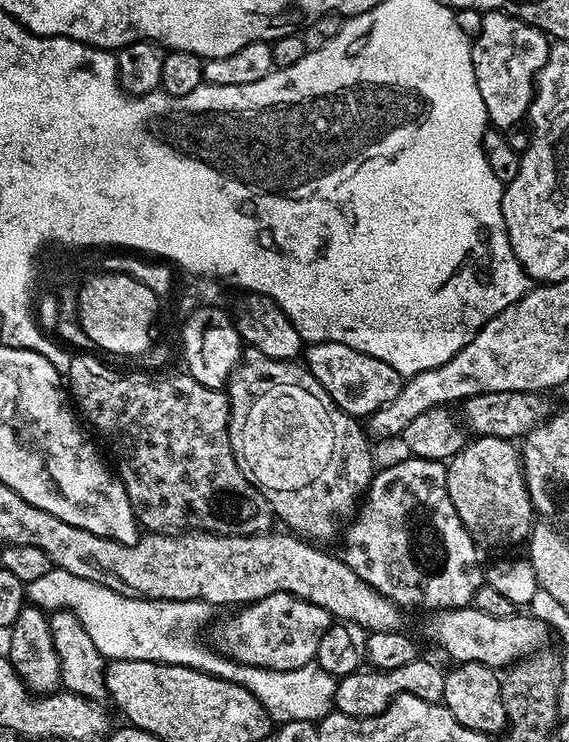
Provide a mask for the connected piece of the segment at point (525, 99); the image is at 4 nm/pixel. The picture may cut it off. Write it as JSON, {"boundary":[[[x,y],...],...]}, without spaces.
{"boundary":[[[509,12],[483,13],[481,32],[472,40],[472,61],[474,78],[493,129],[508,129],[527,117],[536,76],[548,60],[549,47],[549,37],[519,16],[511,16]]]}

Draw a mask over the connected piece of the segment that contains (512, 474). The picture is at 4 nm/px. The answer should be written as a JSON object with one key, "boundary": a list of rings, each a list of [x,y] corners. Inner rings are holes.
{"boundary":[[[493,436],[473,437],[465,443],[459,454],[450,459],[446,467],[447,493],[450,494],[454,510],[458,511],[464,529],[479,547],[523,543],[527,539],[534,523],[534,509],[525,482],[524,465],[513,441]]]}

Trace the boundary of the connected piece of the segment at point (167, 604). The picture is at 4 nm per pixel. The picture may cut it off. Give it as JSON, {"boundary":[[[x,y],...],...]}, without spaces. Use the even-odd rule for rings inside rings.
{"boundary":[[[55,566],[27,584],[26,600],[49,614],[60,609],[72,611],[90,634],[94,646],[98,646],[108,660],[156,660],[159,664],[181,664],[241,684],[250,690],[250,694],[254,694],[273,721],[280,724],[289,724],[292,720],[318,721],[335,709],[338,699],[338,680],[335,676],[327,674],[324,684],[316,688],[316,700],[324,700],[324,704],[308,704],[304,684],[300,684],[300,668],[293,672],[255,668],[231,660],[229,656],[217,652],[215,647],[208,645],[207,648],[200,641],[200,631],[208,619],[213,619],[214,608],[205,600],[145,600],[138,596],[125,596],[123,592],[78,578],[78,574],[70,574],[70,570]]]}

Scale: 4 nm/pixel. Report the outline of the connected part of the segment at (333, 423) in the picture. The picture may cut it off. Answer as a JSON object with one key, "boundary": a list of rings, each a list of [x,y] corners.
{"boundary":[[[248,348],[243,353],[240,363],[236,365],[235,370],[228,377],[226,395],[228,397],[228,437],[230,438],[232,453],[238,462],[238,468],[242,470],[243,476],[263,492],[264,496],[268,499],[268,503],[272,505],[273,513],[279,519],[281,516],[289,524],[287,527],[293,533],[299,534],[301,537],[307,538],[312,542],[332,540],[335,536],[337,539],[342,525],[357,511],[364,493],[368,491],[368,488],[372,484],[374,475],[372,448],[368,445],[370,440],[366,435],[365,429],[362,427],[361,421],[355,416],[348,415],[346,412],[334,411],[330,407],[329,392],[313,378],[311,372],[308,371],[303,363],[266,358],[266,354],[262,354],[253,348]]]}

